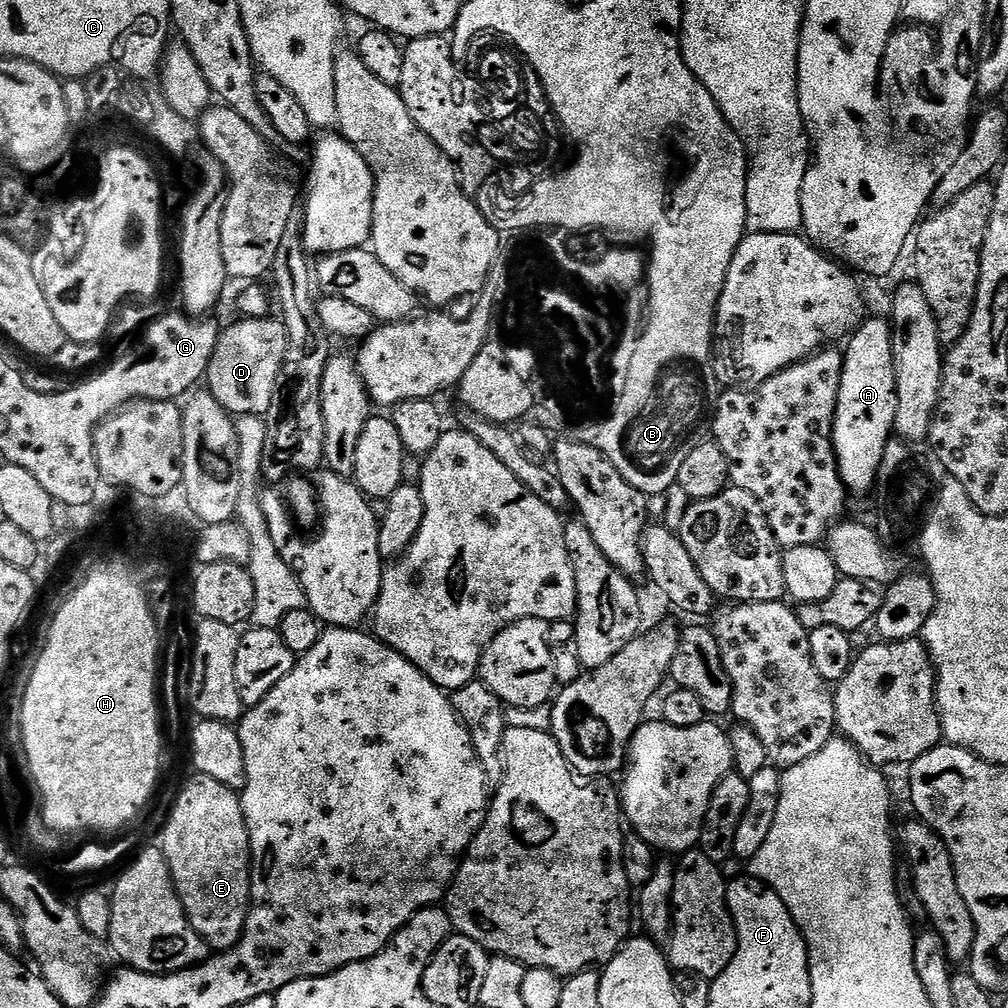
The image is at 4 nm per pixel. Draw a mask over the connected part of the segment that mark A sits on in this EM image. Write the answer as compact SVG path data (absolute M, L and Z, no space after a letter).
M865 319L852 333L843 349L844 369L838 390L832 440L840 480L852 492L868 492L877 487L884 451L896 427L896 367L892 357L892 326L887 319Z

